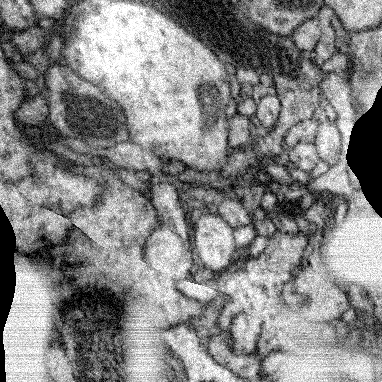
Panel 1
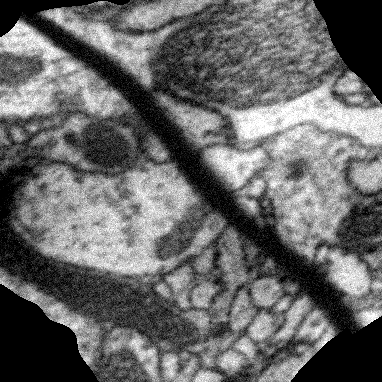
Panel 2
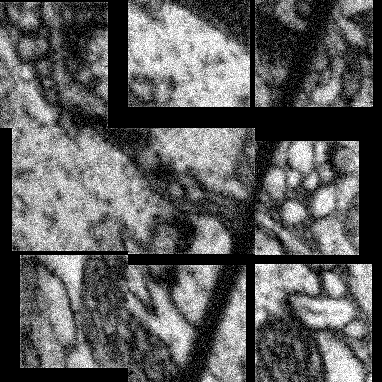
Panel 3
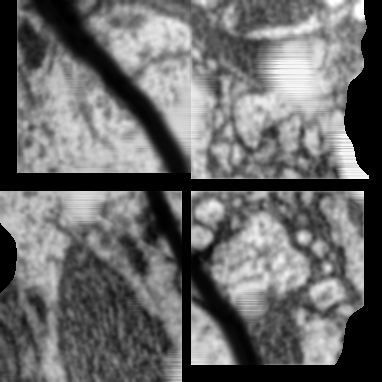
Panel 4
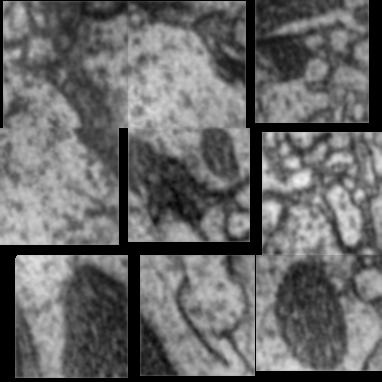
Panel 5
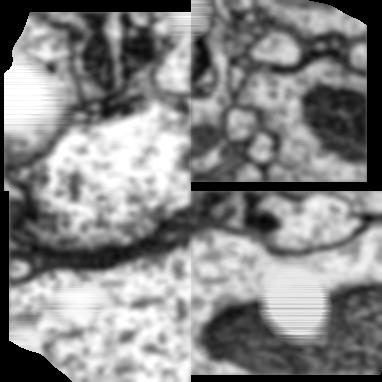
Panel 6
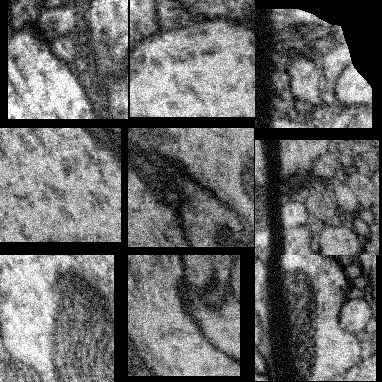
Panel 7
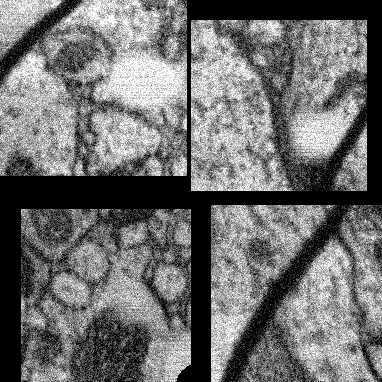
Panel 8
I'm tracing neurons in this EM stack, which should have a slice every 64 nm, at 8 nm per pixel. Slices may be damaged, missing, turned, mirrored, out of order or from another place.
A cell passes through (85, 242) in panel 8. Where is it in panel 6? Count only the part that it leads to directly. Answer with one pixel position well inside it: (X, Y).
(241, 124)

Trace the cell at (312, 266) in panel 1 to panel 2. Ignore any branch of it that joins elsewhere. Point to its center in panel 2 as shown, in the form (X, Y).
(336, 269)

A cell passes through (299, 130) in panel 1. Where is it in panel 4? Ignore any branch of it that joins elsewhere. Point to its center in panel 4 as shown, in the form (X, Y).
(288, 133)

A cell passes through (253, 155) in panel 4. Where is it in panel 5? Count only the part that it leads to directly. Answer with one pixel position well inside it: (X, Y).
(314, 156)

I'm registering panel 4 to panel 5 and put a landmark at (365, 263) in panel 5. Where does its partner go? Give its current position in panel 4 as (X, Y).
(328, 274)

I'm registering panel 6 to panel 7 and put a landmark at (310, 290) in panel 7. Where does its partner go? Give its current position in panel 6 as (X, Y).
(325, 85)

